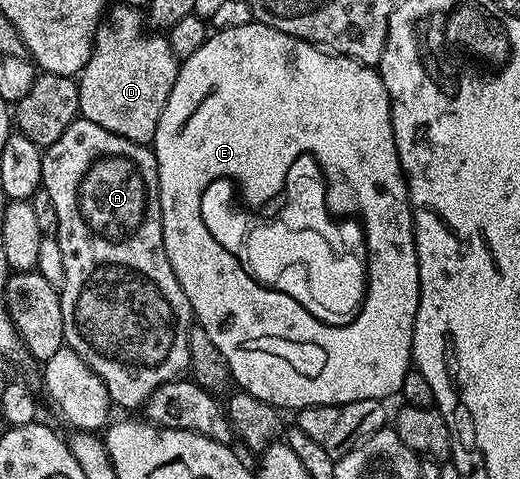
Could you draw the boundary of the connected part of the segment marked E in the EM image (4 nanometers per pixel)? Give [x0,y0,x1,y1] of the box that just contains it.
[151,20,421,412]

